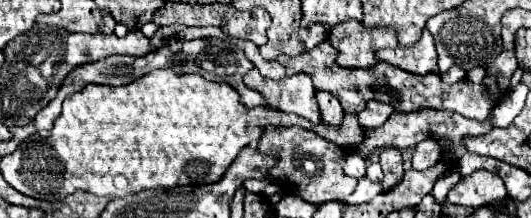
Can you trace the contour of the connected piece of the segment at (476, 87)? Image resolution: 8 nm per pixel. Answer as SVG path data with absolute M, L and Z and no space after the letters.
M239 40L239 48L247 54L247 58L259 68L259 72L265 78L281 80L297 70L311 74L315 88L331 92L341 102L343 110L349 114L359 114L359 110L365 108L365 104L369 100L387 100L389 104L395 104L395 108L399 112L413 112L413 110L421 110L421 108L443 108L443 110L455 110L467 118L475 118L475 120L483 122L489 118L491 108L495 106L495 100L489 94L489 90L483 84L473 84L469 80L461 80L461 82L449 86L439 78L439 74L415 76L415 74L409 74L409 72L395 68L391 64L385 64L385 62L379 62L375 68L365 68L365 70L339 68L339 64L335 62L335 48L331 48L327 42L315 46L311 52L303 52L295 58L281 56L275 64L267 64L267 60L263 60L259 56L259 48L247 40Z

